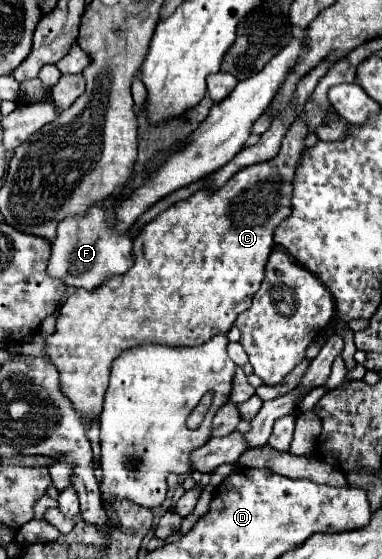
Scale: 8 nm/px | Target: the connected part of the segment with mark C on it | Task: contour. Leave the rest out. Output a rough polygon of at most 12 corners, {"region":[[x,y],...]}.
{"region":[[309,124],[141,228],[77,288],[47,356],[85,420],[113,360],[245,312],[291,214]]}

